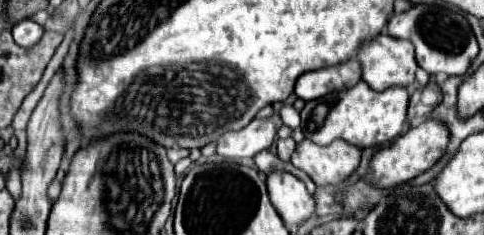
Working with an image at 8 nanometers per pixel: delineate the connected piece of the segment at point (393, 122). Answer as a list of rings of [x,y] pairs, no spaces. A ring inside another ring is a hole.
[[[358,82],[356,86],[326,94],[318,100],[306,102],[302,114],[302,132],[308,140],[326,146],[332,140],[346,140],[358,148],[372,148],[384,146],[394,140],[406,122],[406,108],[408,108],[408,92],[406,88],[392,86],[384,92],[372,90],[366,82]]]

